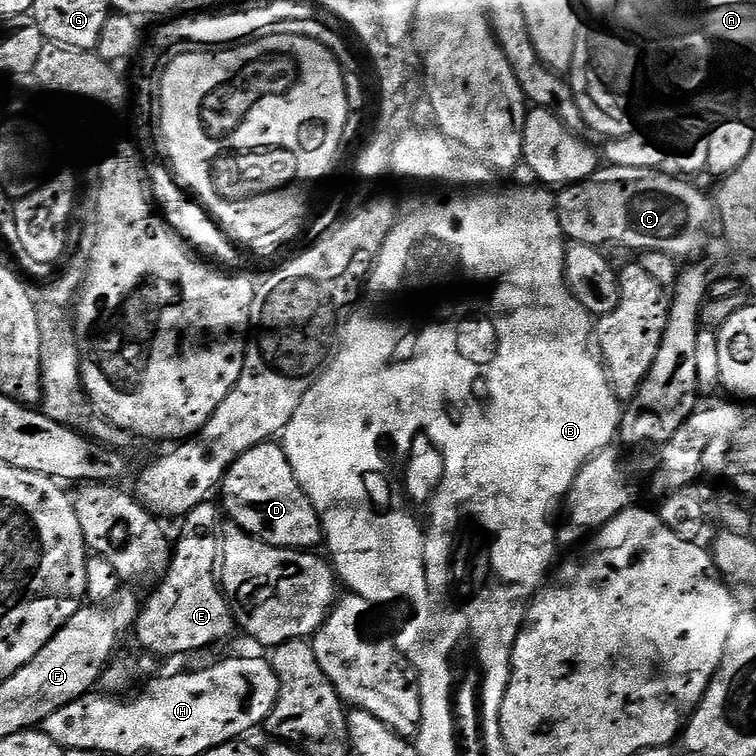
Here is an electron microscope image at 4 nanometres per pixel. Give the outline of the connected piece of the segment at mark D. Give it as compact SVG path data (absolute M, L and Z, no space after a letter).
M265 446L257 452L250 453L236 469L232 482L232 520L239 531L266 546L281 548L284 552L320 552L327 545L326 530L314 506L310 506L306 494L298 490L298 482L294 482L290 466L286 466L283 451L276 449L275 452L272 446Z

